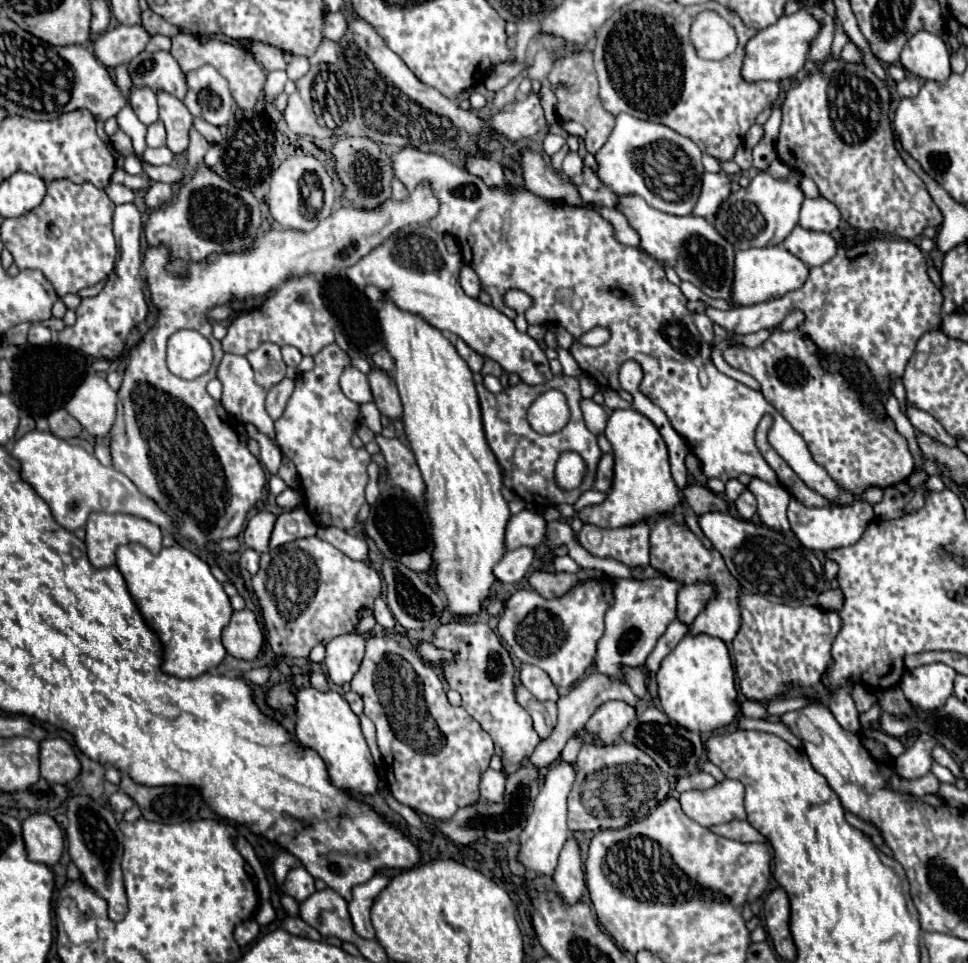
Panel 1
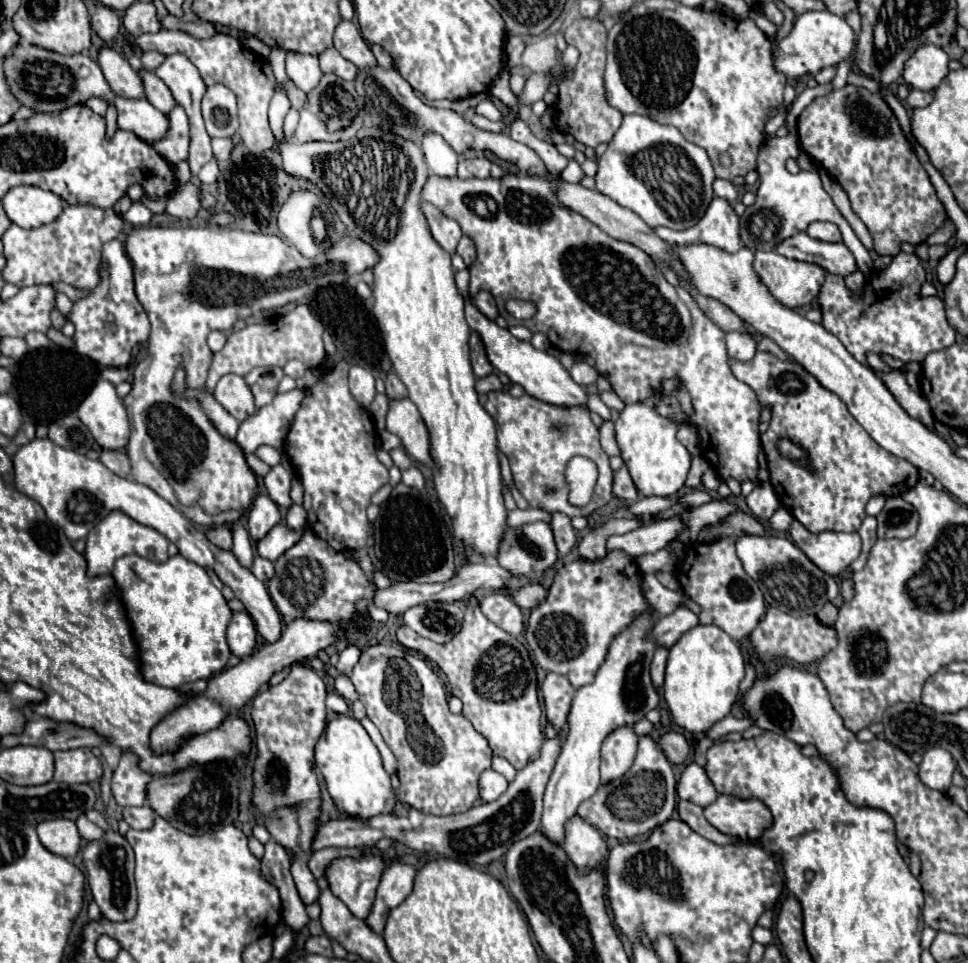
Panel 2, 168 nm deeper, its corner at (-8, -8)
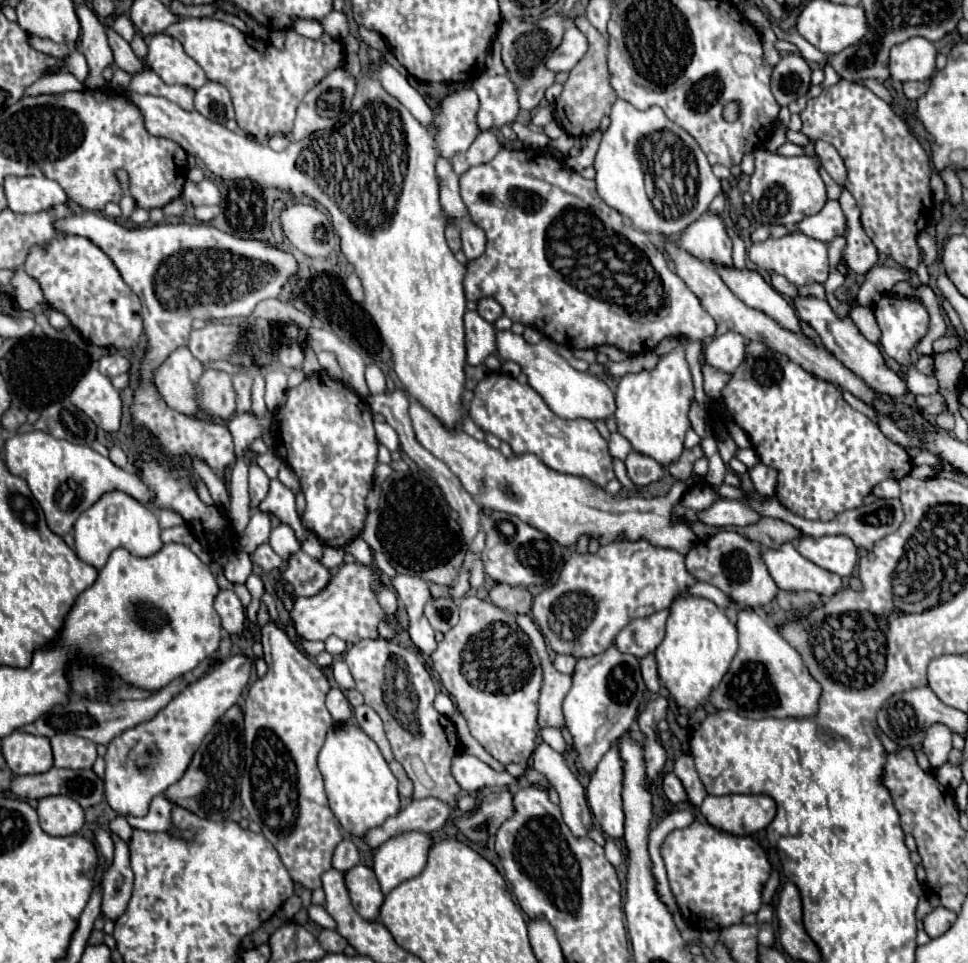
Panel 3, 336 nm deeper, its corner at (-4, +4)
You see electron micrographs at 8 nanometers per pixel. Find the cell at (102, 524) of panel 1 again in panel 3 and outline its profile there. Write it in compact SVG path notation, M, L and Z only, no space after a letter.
M110 491L110 493L104 493L74 523L74 539L76 539L74 551L84 563L96 569L102 569L108 555L118 547L128 549L136 557L154 555L164 545L160 541L160 531L162 529L158 525L158 517L146 505L142 505L140 501L132 499L122 491Z

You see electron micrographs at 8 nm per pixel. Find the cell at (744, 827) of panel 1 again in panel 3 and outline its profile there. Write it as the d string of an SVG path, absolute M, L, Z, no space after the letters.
M666 773L664 775L662 789L664 789L664 793L666 793L670 803L674 803L674 805L686 805L688 803L686 789L684 789L684 785L680 783L680 779L674 773Z

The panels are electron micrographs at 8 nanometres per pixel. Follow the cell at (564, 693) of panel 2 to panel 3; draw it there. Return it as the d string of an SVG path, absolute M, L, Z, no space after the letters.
M556 655L556 659L554 659L556 671L566 673L566 675L570 675L574 671L574 665L576 665L576 659L572 659L570 655Z

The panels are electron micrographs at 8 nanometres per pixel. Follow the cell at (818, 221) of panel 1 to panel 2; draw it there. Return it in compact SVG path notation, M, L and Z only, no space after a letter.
M816 221L812 223L806 233L812 237L812 239L818 239L818 241L826 241L826 243L840 243L842 241L842 235L840 235L840 229L836 223L826 223L826 221Z

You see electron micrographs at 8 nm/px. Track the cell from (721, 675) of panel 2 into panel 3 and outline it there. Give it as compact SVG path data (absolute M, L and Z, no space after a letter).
M680 595L672 601L670 611L664 641L654 651L658 675L676 705L694 711L710 699L712 691L728 673L728 667L738 651L738 635L728 617L708 599Z

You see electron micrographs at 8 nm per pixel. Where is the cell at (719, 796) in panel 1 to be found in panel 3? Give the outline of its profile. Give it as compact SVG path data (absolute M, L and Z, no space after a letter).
M706 795L700 805L700 813L710 825L732 835L750 835L764 829L776 815L776 803L768 795Z

